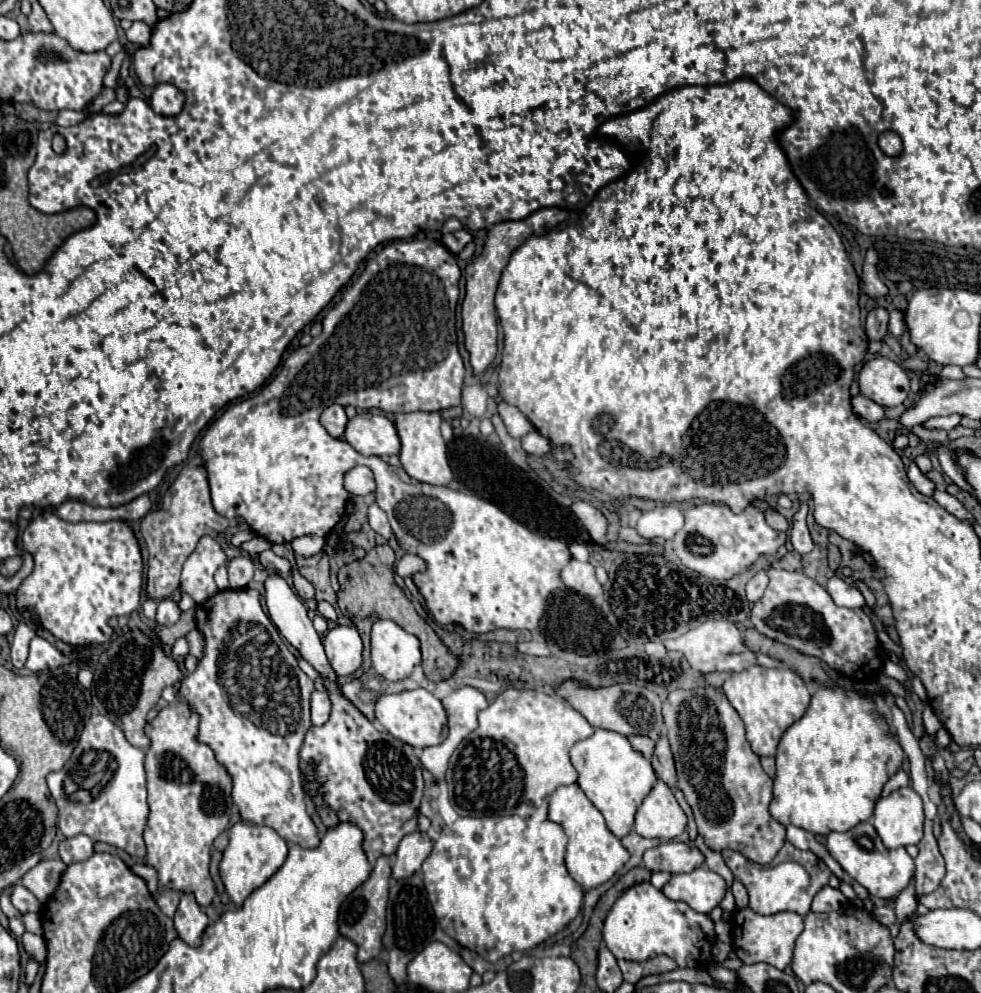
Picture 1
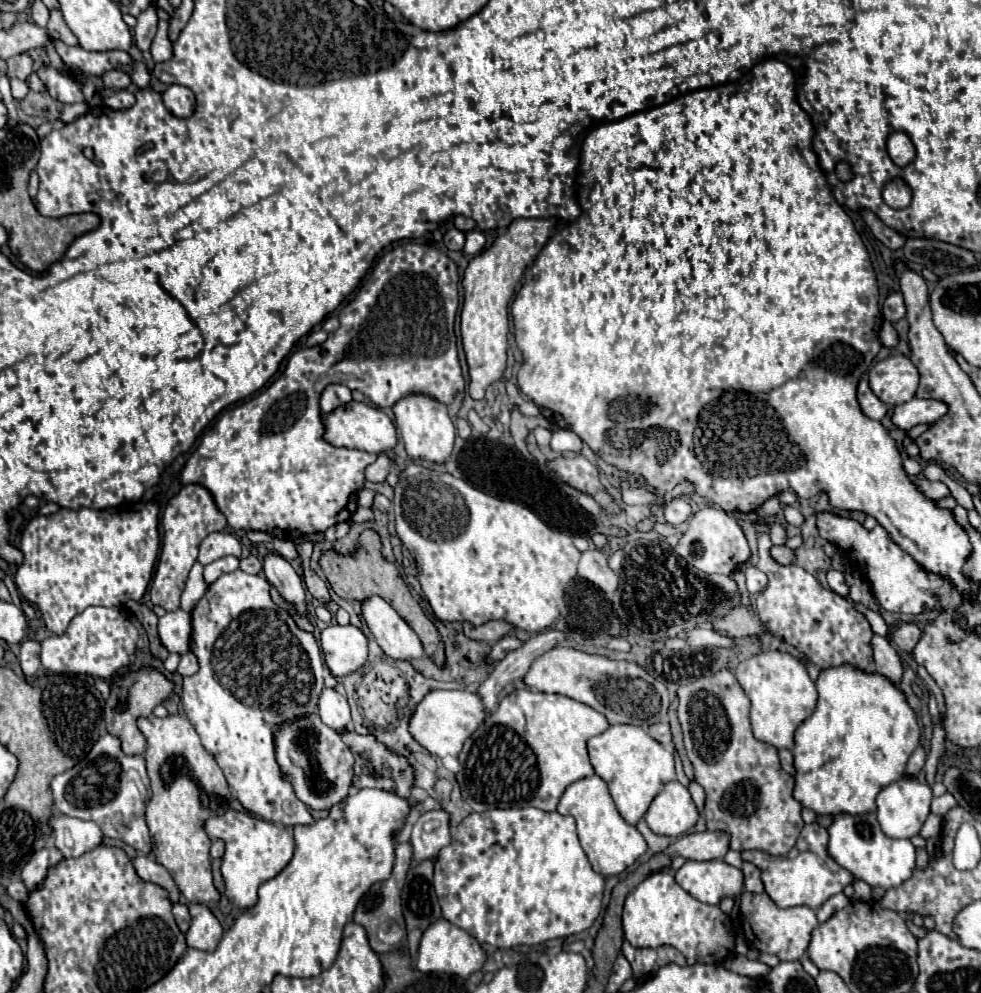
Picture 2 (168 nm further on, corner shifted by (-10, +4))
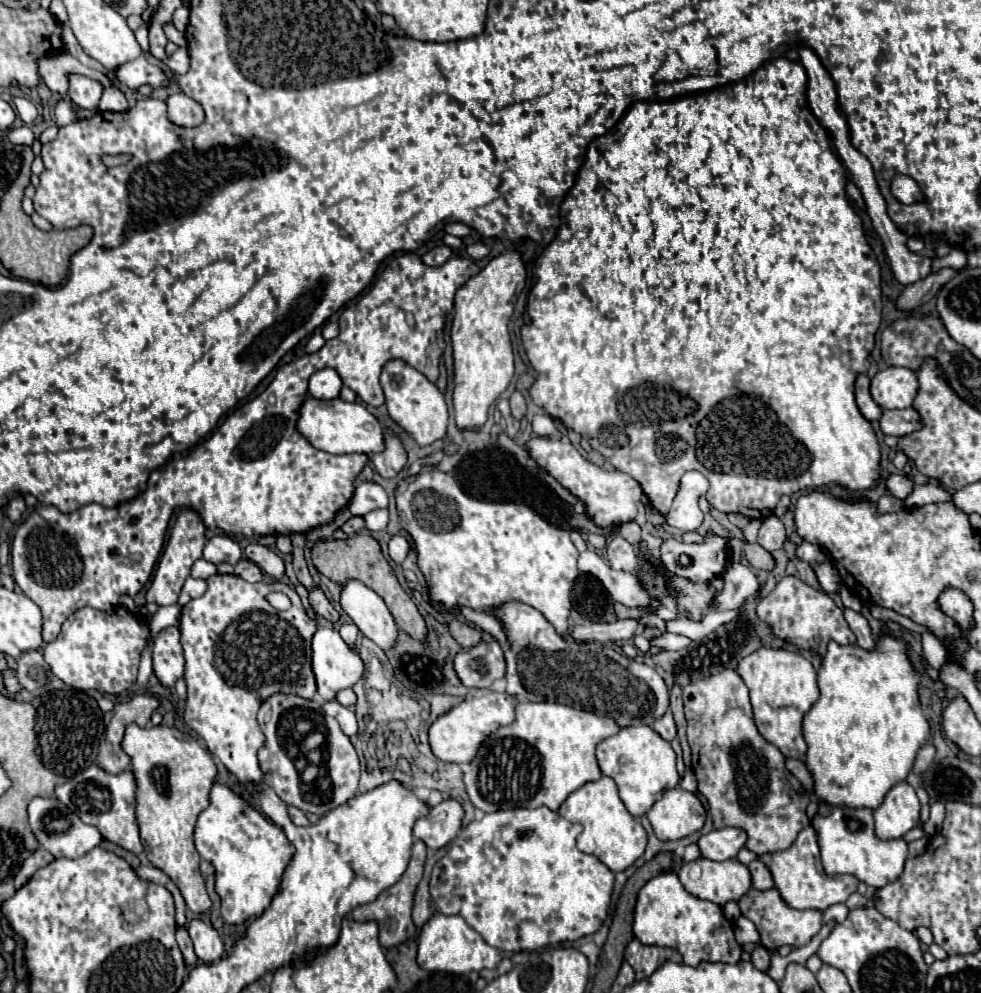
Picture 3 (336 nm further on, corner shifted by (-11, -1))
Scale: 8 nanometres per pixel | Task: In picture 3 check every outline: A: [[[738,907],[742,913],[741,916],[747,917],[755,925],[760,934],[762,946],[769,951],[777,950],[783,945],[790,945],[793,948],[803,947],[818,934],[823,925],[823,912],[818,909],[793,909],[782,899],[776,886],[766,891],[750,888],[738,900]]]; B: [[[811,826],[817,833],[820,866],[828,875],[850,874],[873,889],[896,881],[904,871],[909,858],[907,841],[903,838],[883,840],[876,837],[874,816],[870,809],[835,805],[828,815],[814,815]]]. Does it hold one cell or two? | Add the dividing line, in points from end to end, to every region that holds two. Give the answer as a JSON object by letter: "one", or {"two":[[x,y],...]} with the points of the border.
{"A":"one","B":"one"}

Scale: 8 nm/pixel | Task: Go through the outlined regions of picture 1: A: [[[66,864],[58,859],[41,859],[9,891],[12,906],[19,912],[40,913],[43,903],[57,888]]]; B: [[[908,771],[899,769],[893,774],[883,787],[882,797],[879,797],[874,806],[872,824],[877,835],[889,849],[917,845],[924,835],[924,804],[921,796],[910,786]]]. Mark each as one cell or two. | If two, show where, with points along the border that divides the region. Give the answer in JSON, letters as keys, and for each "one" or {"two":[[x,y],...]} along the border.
{"A":{"two":[[19,882],[31,892],[42,903]]},"B":{"two":[[909,785],[893,789],[882,797]]}}

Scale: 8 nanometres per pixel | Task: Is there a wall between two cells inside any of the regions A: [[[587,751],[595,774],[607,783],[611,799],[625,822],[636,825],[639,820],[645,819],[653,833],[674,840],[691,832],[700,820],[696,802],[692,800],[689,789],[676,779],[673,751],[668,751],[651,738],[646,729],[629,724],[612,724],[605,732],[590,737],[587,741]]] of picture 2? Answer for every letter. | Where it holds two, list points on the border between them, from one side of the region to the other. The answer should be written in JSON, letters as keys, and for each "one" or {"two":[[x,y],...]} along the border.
{"A":{"two":[[676,779],[671,779],[651,800],[643,815],[644,818]]}}

